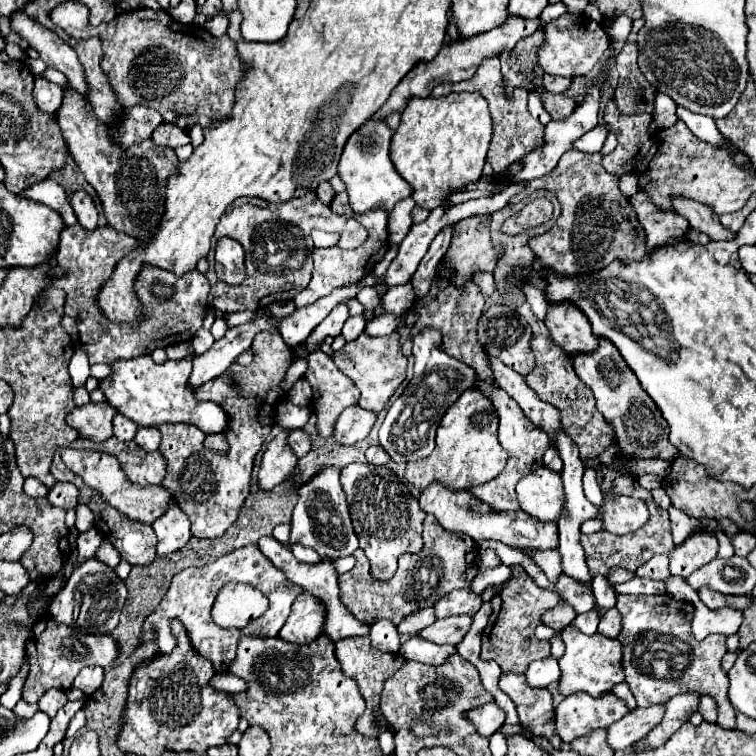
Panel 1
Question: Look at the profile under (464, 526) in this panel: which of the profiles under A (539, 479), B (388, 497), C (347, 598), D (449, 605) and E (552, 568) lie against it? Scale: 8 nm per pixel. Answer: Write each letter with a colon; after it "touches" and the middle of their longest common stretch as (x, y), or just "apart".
A: touches (536, 518)
B: touches (420, 506)
C: touches (452, 530)
D: apart
E: touches (538, 549)

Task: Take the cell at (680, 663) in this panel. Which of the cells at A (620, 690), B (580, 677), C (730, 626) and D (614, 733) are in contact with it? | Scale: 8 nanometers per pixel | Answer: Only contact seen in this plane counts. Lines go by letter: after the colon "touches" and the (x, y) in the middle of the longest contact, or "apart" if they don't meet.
A: touches (631, 693)
B: touches (621, 659)
C: touches (693, 633)
D: touches (651, 704)

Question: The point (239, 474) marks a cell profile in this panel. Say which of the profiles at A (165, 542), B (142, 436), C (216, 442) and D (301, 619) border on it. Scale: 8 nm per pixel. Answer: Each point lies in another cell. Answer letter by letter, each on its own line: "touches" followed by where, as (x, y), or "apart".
A: touches (186, 515)
B: touches (160, 438)
C: touches (215, 451)
D: apart

